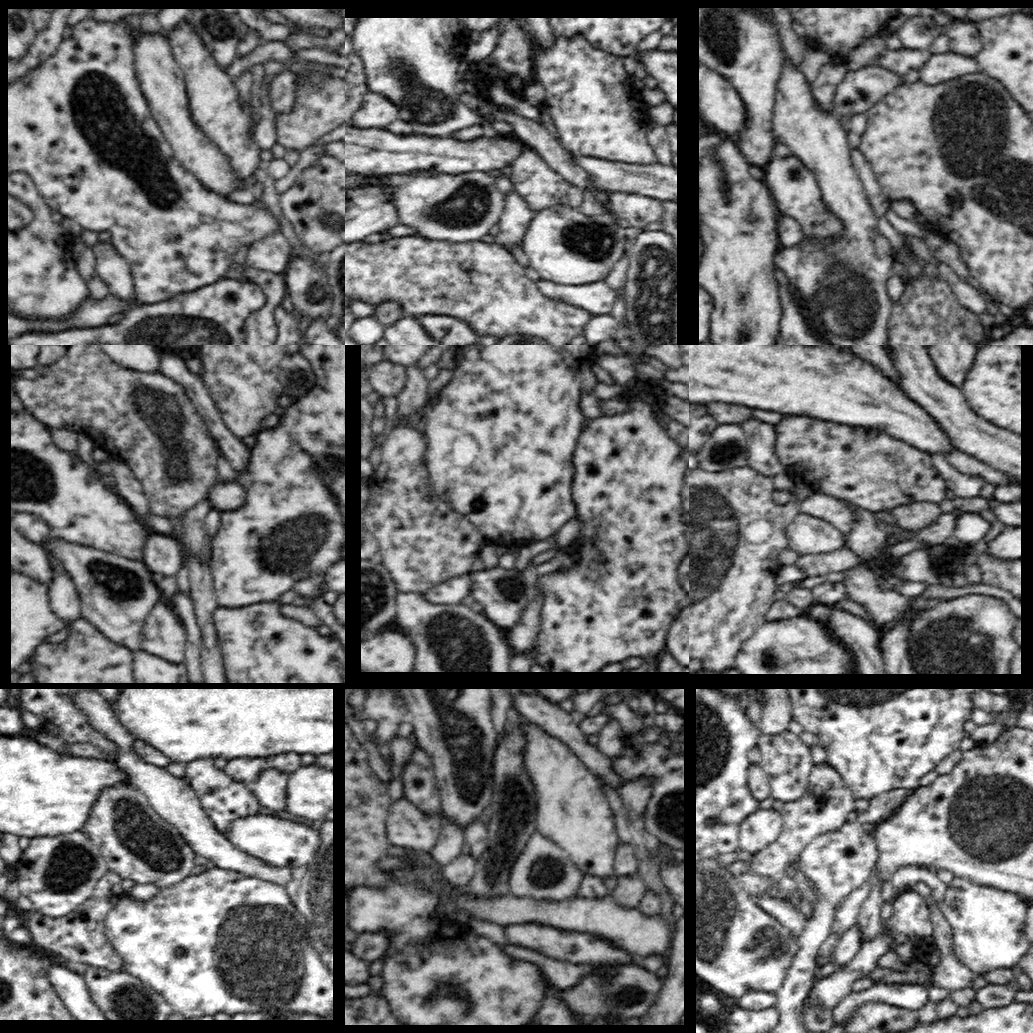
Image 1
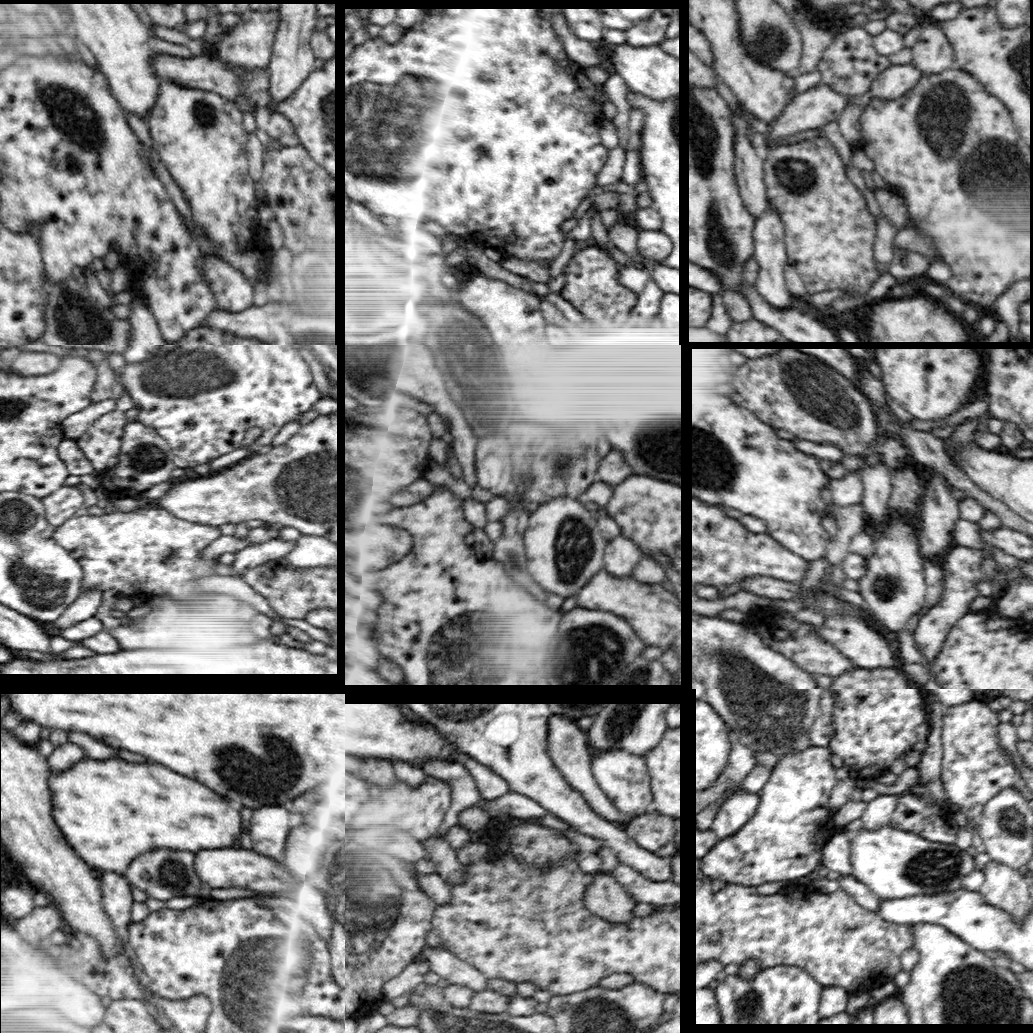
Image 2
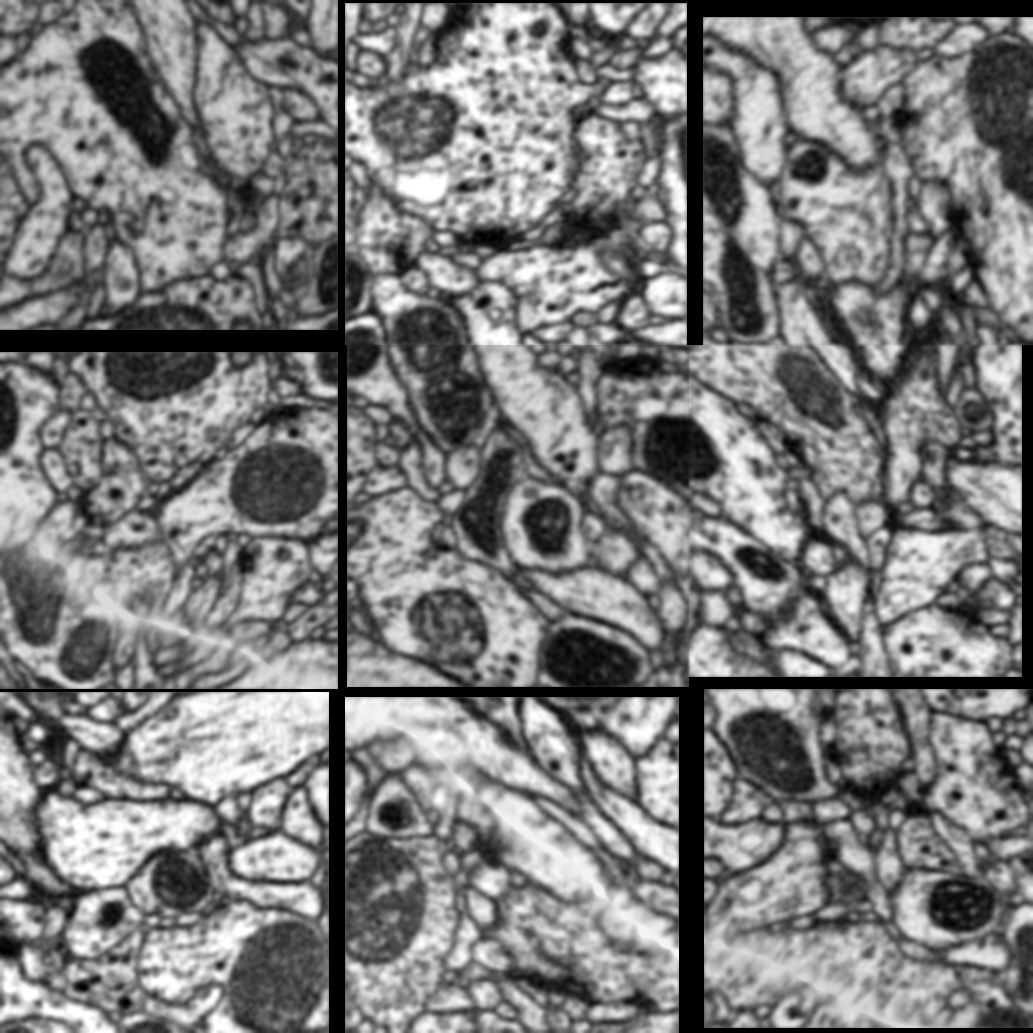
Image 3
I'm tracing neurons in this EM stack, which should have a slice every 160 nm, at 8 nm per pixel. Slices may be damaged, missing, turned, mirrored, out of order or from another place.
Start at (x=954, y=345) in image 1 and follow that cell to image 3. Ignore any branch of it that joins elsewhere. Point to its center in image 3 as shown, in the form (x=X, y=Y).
(x=613, y=766)

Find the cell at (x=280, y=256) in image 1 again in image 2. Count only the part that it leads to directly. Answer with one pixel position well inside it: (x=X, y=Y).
(x=232, y=290)

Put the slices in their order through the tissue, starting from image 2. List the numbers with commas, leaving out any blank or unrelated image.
2, 3, 1

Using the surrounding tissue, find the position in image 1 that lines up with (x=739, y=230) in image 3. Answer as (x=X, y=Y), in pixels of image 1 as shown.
(x=738, y=236)

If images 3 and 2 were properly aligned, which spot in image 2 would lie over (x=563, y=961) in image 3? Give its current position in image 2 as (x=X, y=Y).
(x=534, y=938)

